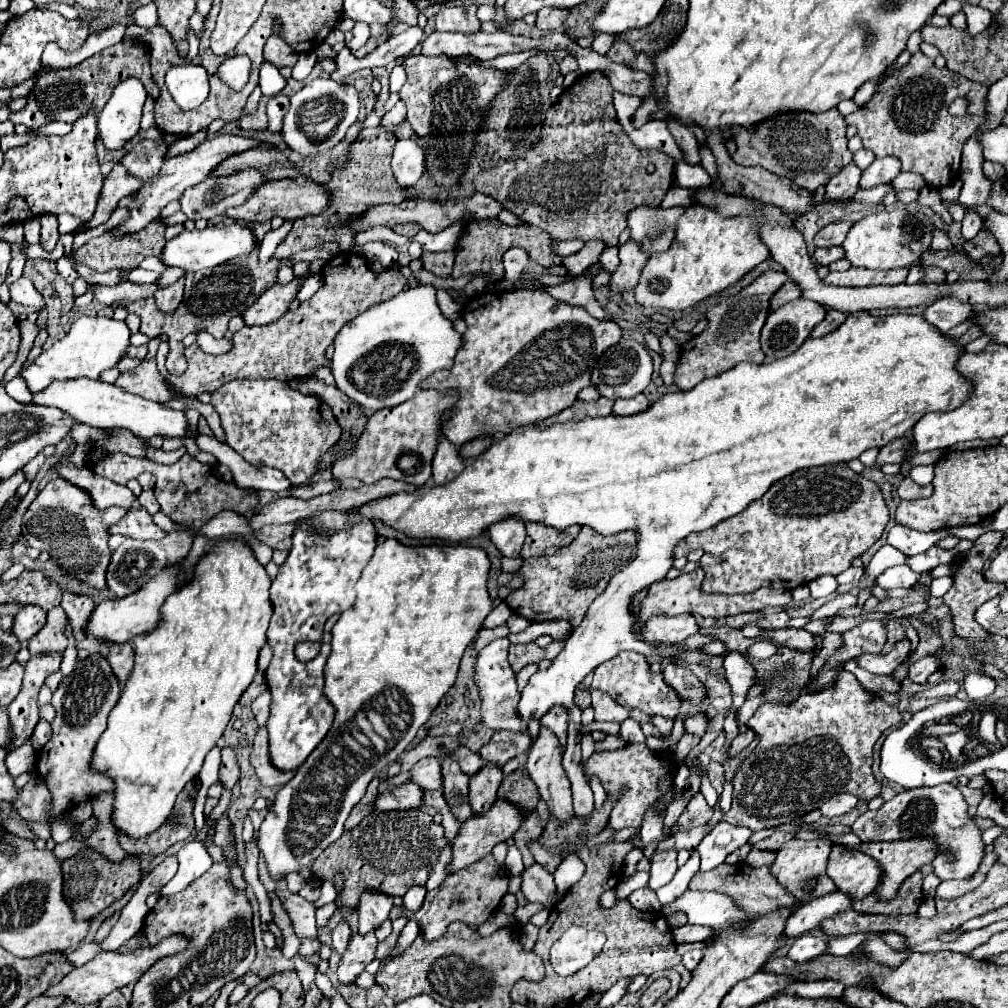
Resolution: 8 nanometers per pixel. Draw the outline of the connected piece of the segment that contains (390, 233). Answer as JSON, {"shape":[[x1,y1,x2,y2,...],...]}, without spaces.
{"shape":[[377,226,365,232,356,233,355,235,355,243,359,245,373,241,379,241,383,243,391,242,396,247,401,247,409,242,409,239,405,236,396,234,391,228,387,228,385,226]]}

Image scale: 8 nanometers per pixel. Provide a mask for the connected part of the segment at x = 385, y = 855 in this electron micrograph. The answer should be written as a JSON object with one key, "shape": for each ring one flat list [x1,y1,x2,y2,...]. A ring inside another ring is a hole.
{"shape":[[373,812,361,820,353,830,345,830,343,836,325,848,313,862,313,874,323,880,341,870,345,876,345,888,335,900,337,908,357,908,359,896,365,888,381,890,389,896,403,896,411,886,425,884,429,866,435,862,441,848,447,844,443,826,433,824,427,814,413,812],[357,888,357,892,353,892]]}

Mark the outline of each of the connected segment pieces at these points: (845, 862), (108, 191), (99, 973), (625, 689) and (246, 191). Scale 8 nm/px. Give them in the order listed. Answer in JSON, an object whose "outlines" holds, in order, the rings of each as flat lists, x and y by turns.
{"outlines":[[[833,844,827,874,839,890,849,892,855,900,873,892,881,882,879,864,871,856,865,856,865,852,857,852,847,844]],[[115,164,113,170,109,172,109,176,105,176,103,190,101,190,101,196,99,196,99,202,97,202,97,210,95,210,93,218,85,224,87,228,95,228,95,226,103,224,103,222,107,222,111,212,115,210,117,202,123,196,127,196,127,194,141,188,141,182,137,178,133,180,133,176,127,176,125,172,127,170,121,164]],[[173,934,173,936,167,936,167,938,159,940,155,946,139,946,131,952,101,952,93,960,89,960,87,964,71,970,59,984,51,986,45,994,47,996,61,994,61,996,65,996,65,998,69,998,77,1004,99,1002,107,994,111,994,113,990,123,988,129,982,137,982,145,974,145,970,149,970,151,964,155,964,157,960,161,960,165,956,171,956,171,954,177,954,177,952,183,952,189,946,189,940,191,940,191,936]],[[619,652,619,656,615,656,613,660,597,666,591,688,609,694,611,698,615,698,625,708,639,708,641,712,645,712,649,716,659,714,659,716,675,718,677,710,679,710,679,704,681,704,681,700,677,698,673,688,665,684,663,676,653,674,649,670,649,664,647,664,645,656,637,654,637,652]],[[245,168,241,172,235,172,233,176,219,176,219,178,205,178,201,184,189,188,181,196,181,210,187,214,189,220,225,220,225,210,241,206,261,184,265,184,267,178,257,168]]]}

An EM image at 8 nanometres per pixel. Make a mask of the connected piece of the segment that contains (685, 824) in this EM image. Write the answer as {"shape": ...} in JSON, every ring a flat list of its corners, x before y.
{"shape":[[699,792,699,794,695,794,695,796,691,798,691,802,689,802,687,808,685,808,685,812,677,818,675,826,677,826,679,830,689,830,689,828,705,826,705,824,711,820,713,812,715,812,715,808,711,808,711,806,705,802,703,794]]}

